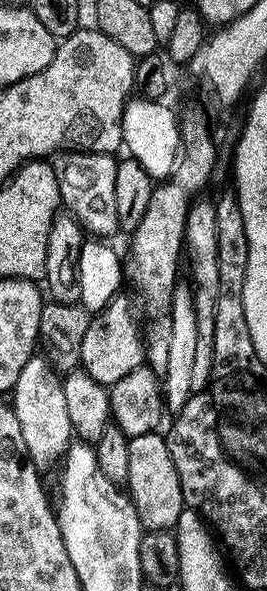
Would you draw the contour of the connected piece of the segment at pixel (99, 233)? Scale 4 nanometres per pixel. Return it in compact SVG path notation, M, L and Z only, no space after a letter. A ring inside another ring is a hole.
M64 153L53 161L64 206L95 239L111 239L121 226L117 209L117 173L120 162L110 153Z

